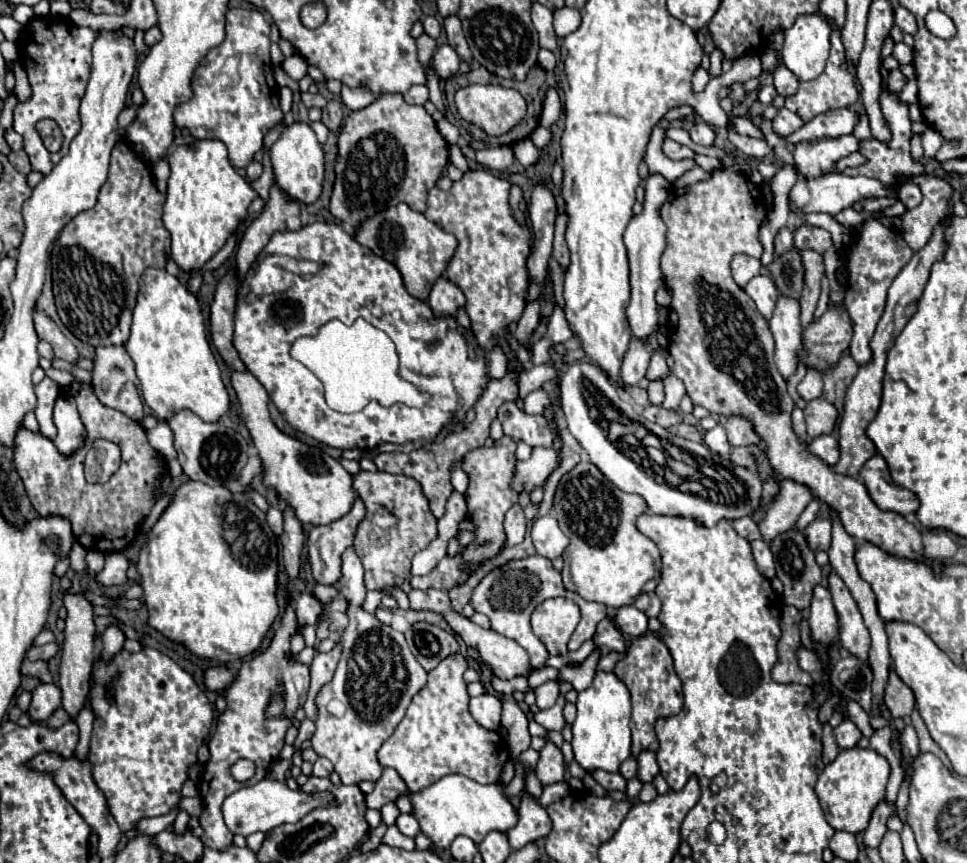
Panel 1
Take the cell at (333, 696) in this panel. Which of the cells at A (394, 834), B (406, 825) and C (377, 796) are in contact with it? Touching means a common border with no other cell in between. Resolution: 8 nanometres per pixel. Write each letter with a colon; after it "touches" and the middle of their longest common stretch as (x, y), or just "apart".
A: apart
B: apart
C: touches (380, 775)

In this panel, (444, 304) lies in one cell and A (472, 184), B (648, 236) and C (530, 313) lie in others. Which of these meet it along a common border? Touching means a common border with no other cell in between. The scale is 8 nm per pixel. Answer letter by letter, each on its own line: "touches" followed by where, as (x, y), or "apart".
A: touches (458, 286)
B: apart
C: apart

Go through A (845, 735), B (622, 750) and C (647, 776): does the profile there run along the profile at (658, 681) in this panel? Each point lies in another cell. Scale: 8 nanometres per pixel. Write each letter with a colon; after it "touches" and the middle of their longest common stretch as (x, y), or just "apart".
A: apart
B: touches (631, 708)
C: touches (646, 750)

